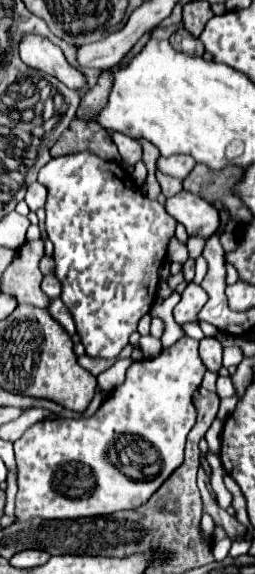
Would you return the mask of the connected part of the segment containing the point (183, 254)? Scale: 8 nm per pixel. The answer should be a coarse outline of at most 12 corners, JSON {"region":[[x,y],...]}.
{"region":[[176,237],[170,240],[167,259],[184,264],[189,258],[187,247]]}

